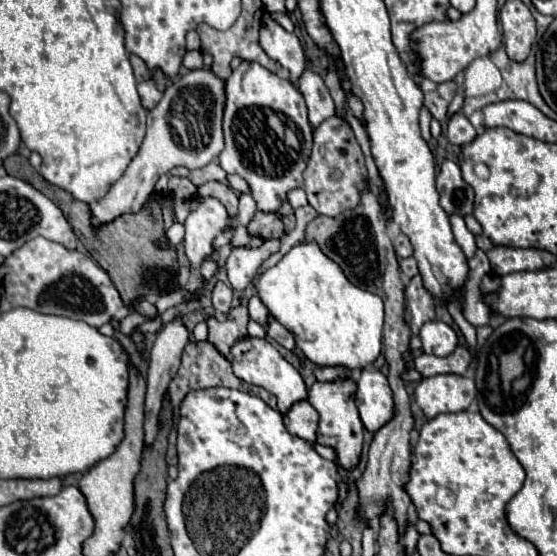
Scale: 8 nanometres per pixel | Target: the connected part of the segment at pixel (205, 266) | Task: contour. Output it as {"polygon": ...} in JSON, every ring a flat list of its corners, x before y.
{"polygon":[[205,259,203,263,201,263,201,277,203,277,203,281,209,281,209,279,213,279,215,275,217,275,217,271,219,271,219,265,215,263,215,259]]}

